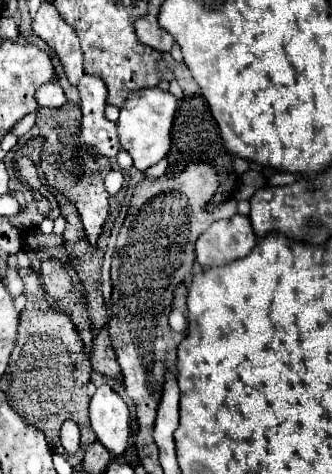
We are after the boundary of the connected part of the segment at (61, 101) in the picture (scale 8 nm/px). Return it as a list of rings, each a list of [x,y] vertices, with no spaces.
[[[52,83],[52,85],[38,89],[36,99],[38,99],[40,107],[62,107],[68,103],[68,99],[66,99],[66,95],[58,83]]]

